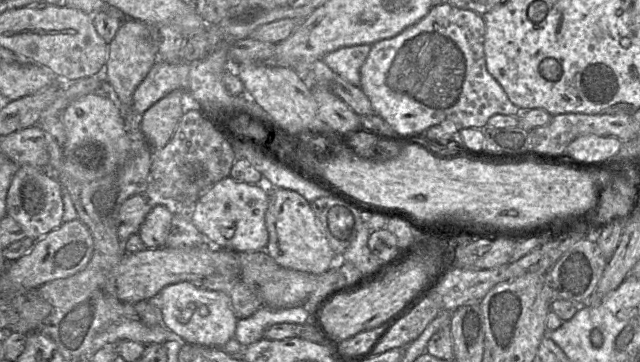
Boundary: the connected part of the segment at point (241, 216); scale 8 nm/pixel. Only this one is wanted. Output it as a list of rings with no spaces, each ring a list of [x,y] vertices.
[[[229,176],[201,194],[189,211],[189,218],[206,240],[217,248],[237,252],[265,250],[268,244],[265,225],[268,201],[269,190],[265,186],[246,184]]]

